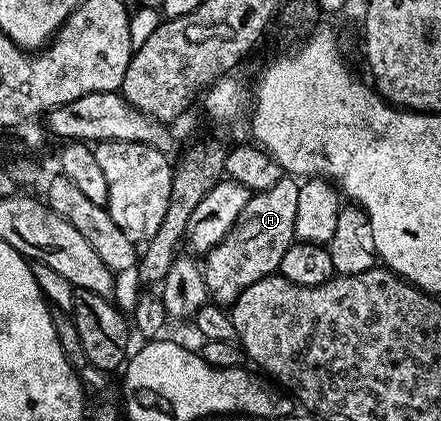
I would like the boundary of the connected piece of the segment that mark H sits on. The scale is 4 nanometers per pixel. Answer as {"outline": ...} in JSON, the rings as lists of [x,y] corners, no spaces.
{"outline":[[[295,178],[279,179],[265,191],[257,191],[249,198],[238,217],[232,234],[227,235],[202,263],[208,294],[217,304],[231,305],[254,281],[273,274],[282,261],[282,253],[290,249],[296,239],[298,191],[301,184]]]}

